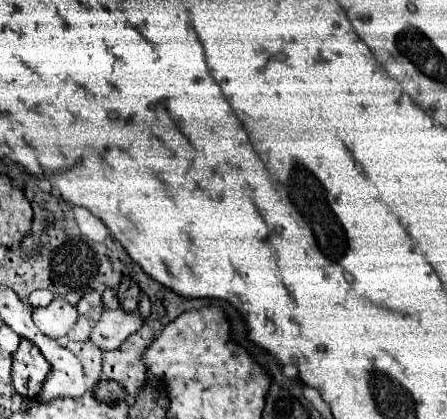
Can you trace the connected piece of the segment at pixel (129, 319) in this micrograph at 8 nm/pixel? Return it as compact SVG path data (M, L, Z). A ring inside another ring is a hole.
M122 308L104 310L102 318L90 332L90 342L104 352L116 350L132 332L140 330L140 326L142 326L142 318L138 312L126 314Z

